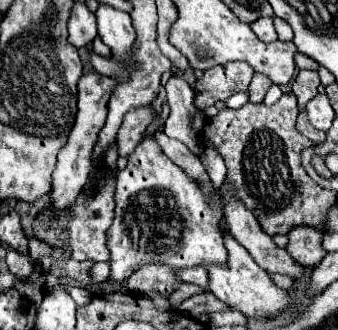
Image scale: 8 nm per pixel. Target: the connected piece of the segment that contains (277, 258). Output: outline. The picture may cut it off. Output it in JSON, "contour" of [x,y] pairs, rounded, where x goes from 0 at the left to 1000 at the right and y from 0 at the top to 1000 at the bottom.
{"contour":[[[651,579],[651,591],[675,609],[669,621],[675,700],[746,773],[746,785],[793,827],[828,827],[864,845],[888,845],[899,833],[899,809],[876,797],[846,755],[817,748],[805,718],[793,718],[769,694],[757,658],[746,658],[746,645],[734,645],[734,633],[722,633],[722,621],[698,609],[698,597],[663,579]]]}

